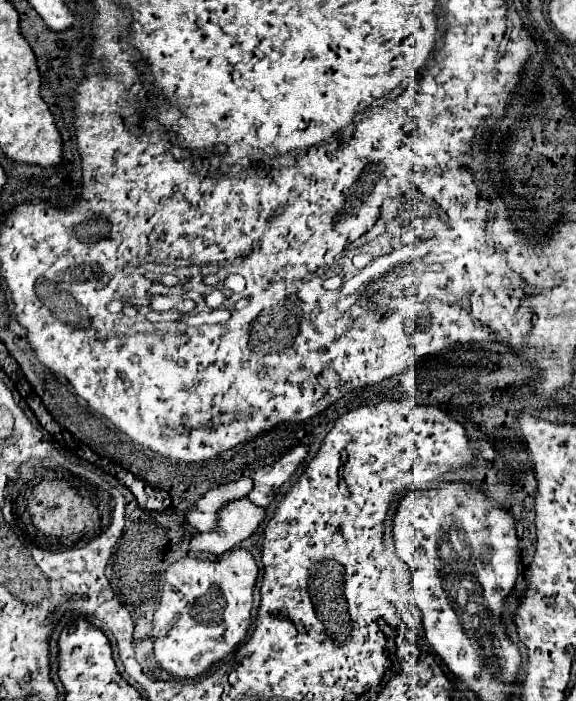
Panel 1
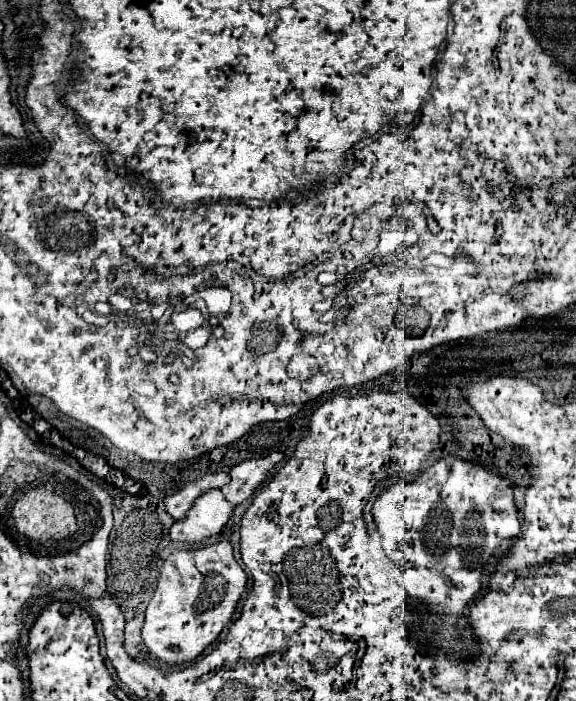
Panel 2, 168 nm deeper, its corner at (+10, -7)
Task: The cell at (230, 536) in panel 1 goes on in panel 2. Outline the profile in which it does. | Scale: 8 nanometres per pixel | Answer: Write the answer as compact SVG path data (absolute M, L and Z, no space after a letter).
M208 490L198 496L192 508L182 520L176 520L170 528L174 542L202 542L212 534L218 534L220 528L230 520L234 506L222 496L220 490Z

